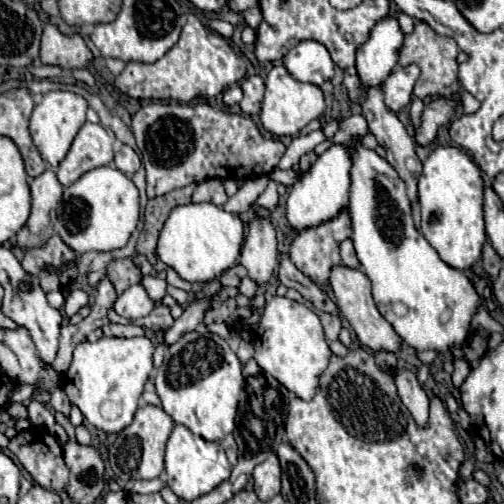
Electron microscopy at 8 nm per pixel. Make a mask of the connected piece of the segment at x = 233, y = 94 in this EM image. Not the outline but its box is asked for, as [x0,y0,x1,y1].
[223,84,243,106]

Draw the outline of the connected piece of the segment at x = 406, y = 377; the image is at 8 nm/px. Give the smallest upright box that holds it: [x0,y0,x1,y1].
[393,368,429,426]

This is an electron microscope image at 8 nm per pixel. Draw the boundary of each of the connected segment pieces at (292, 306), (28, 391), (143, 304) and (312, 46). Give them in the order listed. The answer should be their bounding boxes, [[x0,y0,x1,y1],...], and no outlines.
[[253,296,331,400],[10,385,37,403],[115,284,155,320],[285,40,335,86]]

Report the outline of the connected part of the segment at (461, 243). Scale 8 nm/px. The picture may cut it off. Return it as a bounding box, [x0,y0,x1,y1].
[419,146,485,270]

